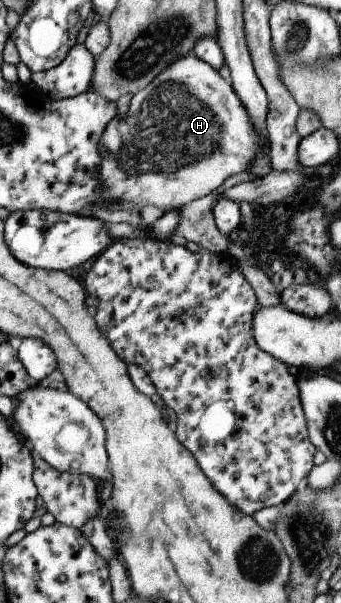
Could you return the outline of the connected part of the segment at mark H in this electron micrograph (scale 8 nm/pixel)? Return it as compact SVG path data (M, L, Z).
M191 52L173 59L157 77L141 91L132 95L130 107L123 116L117 114L99 137L100 179L99 197L113 203L113 210L141 208L154 205L159 209L177 209L217 189L229 175L247 172L255 155L267 149L255 127L251 125L245 107L233 93L233 88L219 76L217 70L197 59Z

